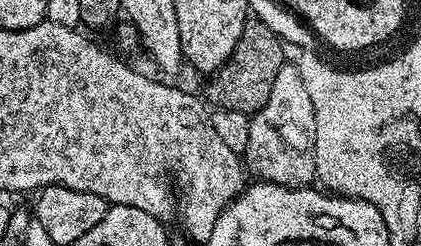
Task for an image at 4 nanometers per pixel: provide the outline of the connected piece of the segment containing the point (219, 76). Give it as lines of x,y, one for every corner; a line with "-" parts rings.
256,17
250,18
239,37
239,45
235,45
231,57
220,70
212,72
208,76
209,84
206,85
205,91
203,90
204,98
216,110
238,111
252,117
259,109
263,109
263,105
267,105
267,97
271,97
271,89
275,86
275,77
279,77
279,69
286,66
287,63
285,50
287,50
286,44
267,25
261,23
261,20

